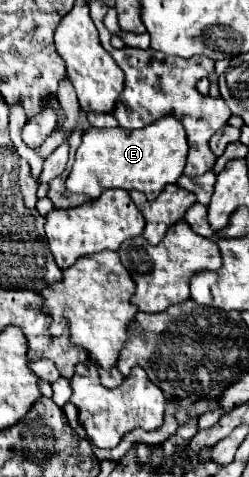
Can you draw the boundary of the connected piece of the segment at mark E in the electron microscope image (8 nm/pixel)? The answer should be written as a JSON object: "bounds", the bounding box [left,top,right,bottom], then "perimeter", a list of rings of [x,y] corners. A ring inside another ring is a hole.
{"bounds":[66,116,188,200],"perimeter":[[[166,116],[140,130],[126,128],[90,128],[82,136],[82,144],[76,150],[66,188],[76,194],[88,194],[96,200],[108,188],[140,190],[146,198],[154,200],[166,184],[174,184],[184,170],[188,156],[188,140],[182,122]]]}

